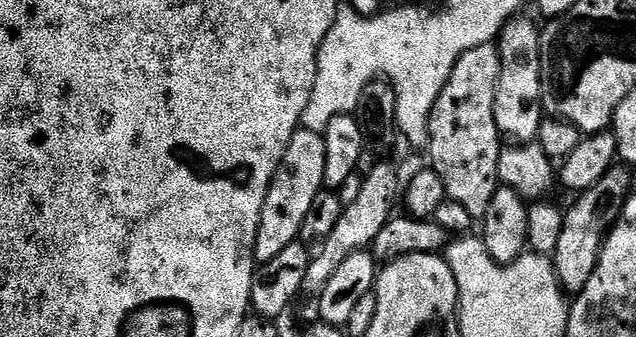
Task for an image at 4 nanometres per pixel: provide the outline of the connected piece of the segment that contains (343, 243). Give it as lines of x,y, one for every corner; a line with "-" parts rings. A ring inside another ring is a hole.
379,160
372,172
363,177
363,187
357,201
351,206
343,209
339,223
332,232
328,234
324,241
317,247
316,253
311,257
310,267
306,273
305,289
311,290
314,296
322,293
322,289
332,280
340,264
348,260
357,250
369,251
373,247
376,236
384,229
384,224
388,224
390,218
395,217
397,208
400,206
400,199
404,194
404,182
398,179
398,170
390,160

